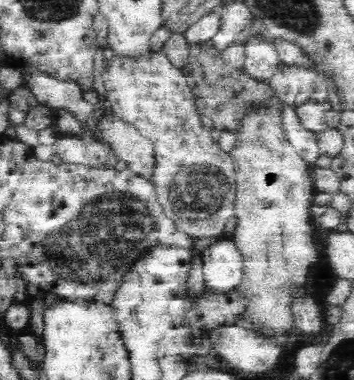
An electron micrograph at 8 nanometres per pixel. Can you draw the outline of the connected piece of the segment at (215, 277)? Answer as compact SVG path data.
M223 238L199 253L206 291L212 295L229 295L243 275L240 251L228 238Z

